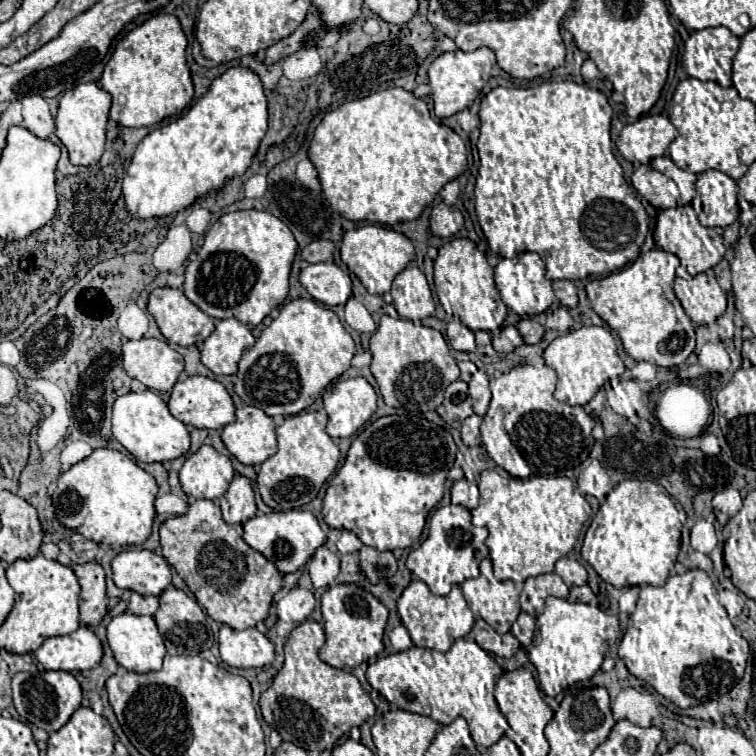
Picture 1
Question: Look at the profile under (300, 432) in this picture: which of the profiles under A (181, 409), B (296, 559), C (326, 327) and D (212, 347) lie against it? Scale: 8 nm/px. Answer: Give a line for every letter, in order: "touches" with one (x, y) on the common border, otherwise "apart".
A: apart
B: touches (288, 509)
C: touches (293, 414)
D: apart

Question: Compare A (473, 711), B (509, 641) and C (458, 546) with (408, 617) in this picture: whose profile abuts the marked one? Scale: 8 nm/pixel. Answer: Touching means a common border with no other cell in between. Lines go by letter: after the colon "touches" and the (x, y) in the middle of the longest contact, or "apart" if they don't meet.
A: touches (438, 649)
B: touches (472, 627)
C: touches (431, 589)

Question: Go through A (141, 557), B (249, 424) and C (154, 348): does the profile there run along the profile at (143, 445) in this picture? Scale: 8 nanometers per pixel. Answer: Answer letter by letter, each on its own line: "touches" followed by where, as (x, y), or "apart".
A: apart
B: apart
C: touches (153, 390)

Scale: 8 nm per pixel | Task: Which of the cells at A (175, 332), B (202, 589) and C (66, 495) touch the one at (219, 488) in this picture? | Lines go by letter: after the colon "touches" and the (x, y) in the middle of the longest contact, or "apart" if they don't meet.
A: apart
B: touches (203, 497)
C: apart

